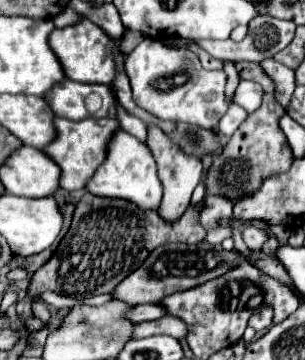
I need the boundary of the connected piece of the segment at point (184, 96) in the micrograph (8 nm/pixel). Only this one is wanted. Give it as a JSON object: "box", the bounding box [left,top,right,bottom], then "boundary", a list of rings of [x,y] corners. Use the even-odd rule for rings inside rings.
{"box":[125,39,233,127],"boundary":[[[143,39],[127,57],[125,57],[125,73],[131,81],[133,99],[139,107],[153,113],[159,119],[171,119],[171,121],[185,121],[193,125],[203,127],[217,127],[219,119],[225,115],[225,111],[233,105],[233,97],[225,95],[227,75],[225,71],[207,71],[201,67],[201,61],[197,55],[193,55],[189,49],[175,49],[165,47],[157,39]],[[189,71],[189,85],[185,87],[171,87],[171,89],[157,89],[155,83],[165,77],[173,77],[177,73]]]}

